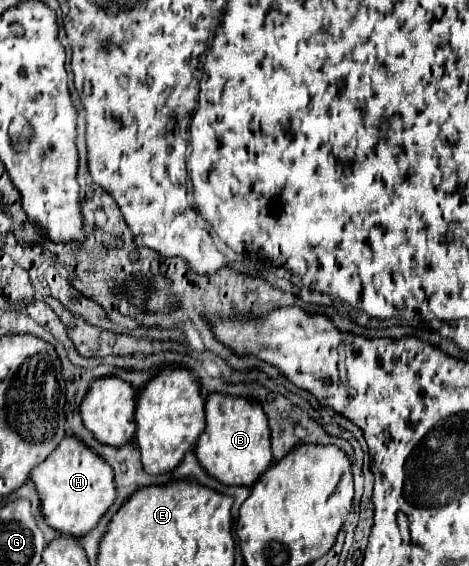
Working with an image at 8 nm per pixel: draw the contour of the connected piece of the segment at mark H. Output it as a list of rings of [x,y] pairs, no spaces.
[[[65,436],[51,456],[47,456],[47,460],[31,472],[31,480],[35,482],[45,522],[53,530],[75,538],[81,538],[93,530],[115,500],[113,468],[109,468],[109,464],[105,464],[97,452],[81,444],[81,440],[75,436]]]

